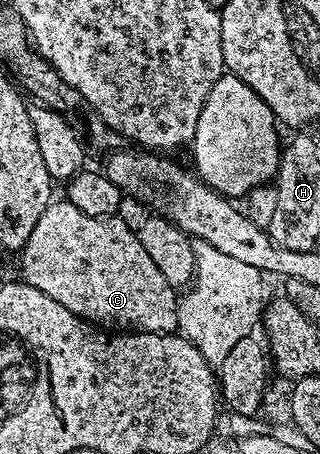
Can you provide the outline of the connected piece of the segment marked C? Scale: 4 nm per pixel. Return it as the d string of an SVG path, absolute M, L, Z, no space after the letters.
M67 201L50 202L49 208L39 217L31 237L27 237L19 252L24 282L37 287L51 301L59 301L63 309L71 309L80 319L88 319L105 329L120 329L125 333L173 333L178 330L177 308L179 295L167 277L159 271L159 265L151 259L141 244L138 232L133 231L121 217L93 217L83 213Z

